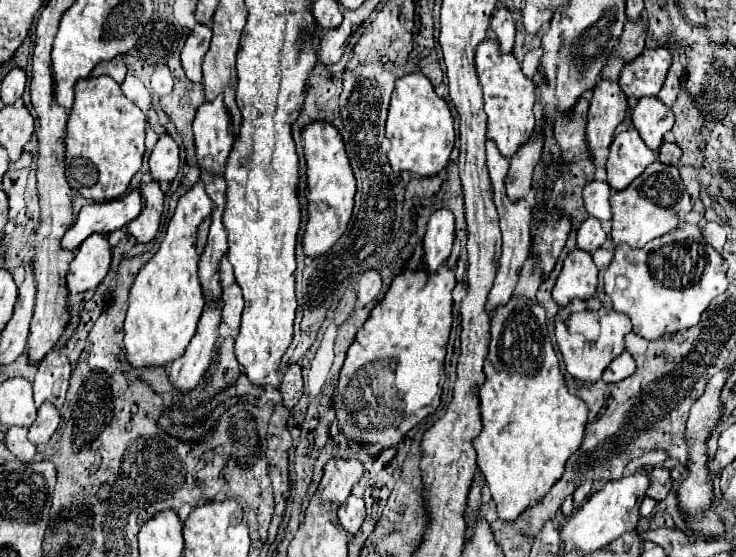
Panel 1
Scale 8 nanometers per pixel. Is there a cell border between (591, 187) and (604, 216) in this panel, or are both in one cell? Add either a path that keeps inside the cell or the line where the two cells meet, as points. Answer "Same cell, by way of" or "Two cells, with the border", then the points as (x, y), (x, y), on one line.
Same cell, by way of (600, 190)

